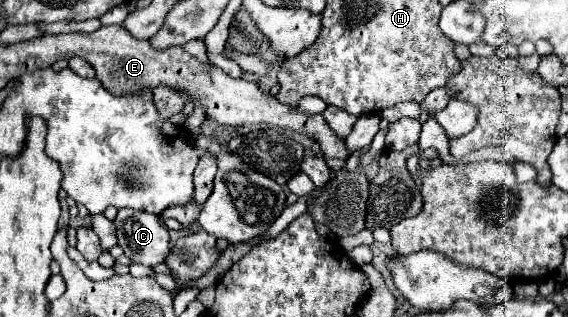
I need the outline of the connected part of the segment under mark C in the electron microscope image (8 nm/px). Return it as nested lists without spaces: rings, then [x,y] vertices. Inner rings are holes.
[[[119,210],[115,218],[117,244],[131,262],[155,266],[163,264],[169,254],[169,230],[159,216],[137,210]]]

